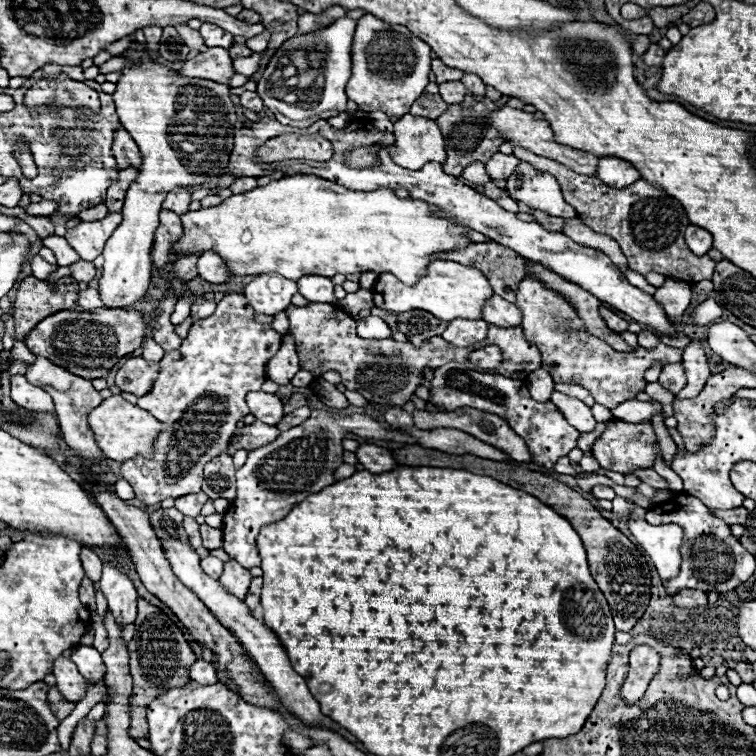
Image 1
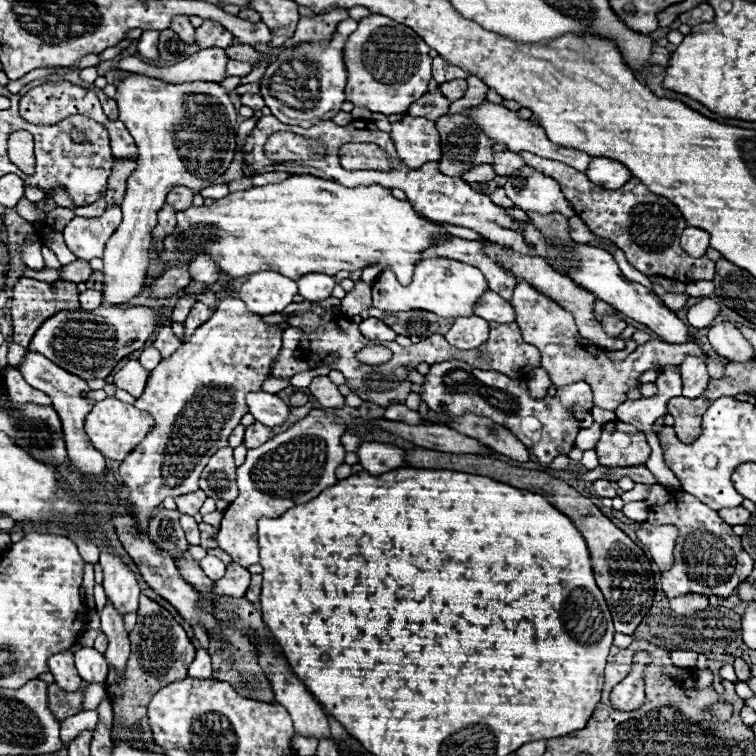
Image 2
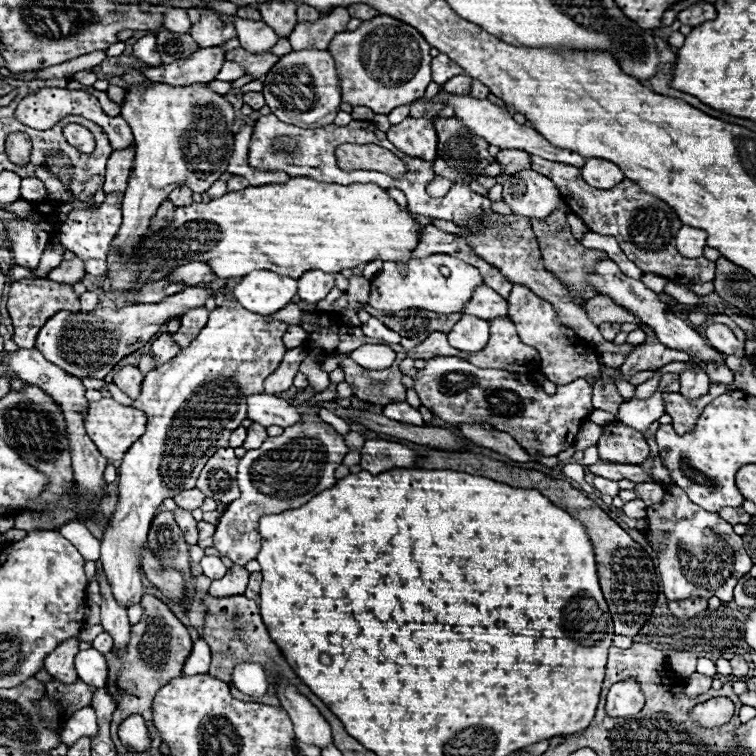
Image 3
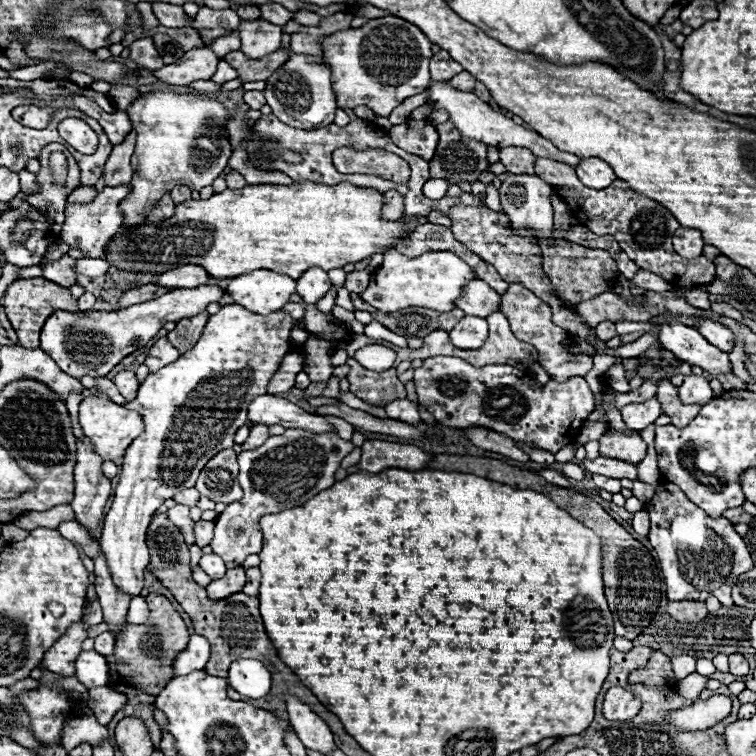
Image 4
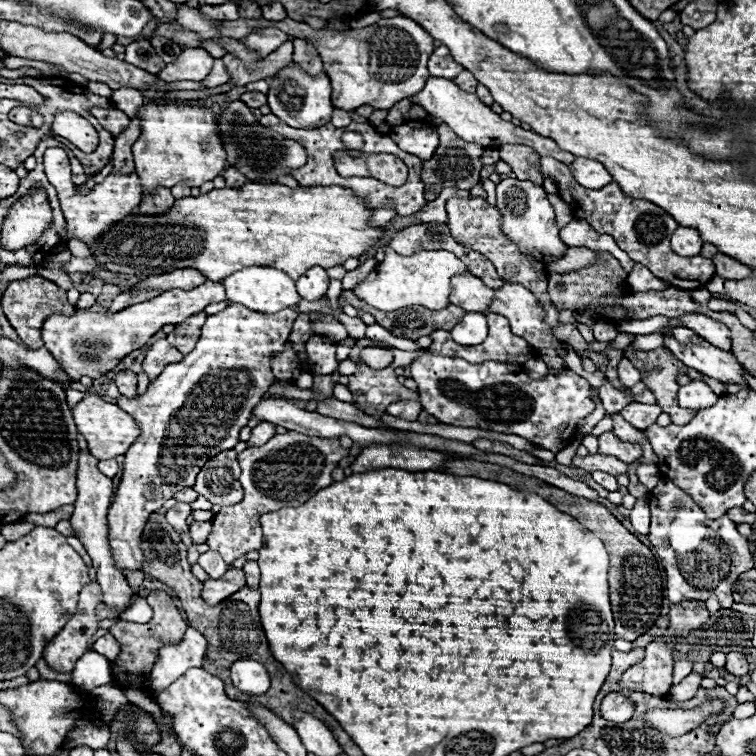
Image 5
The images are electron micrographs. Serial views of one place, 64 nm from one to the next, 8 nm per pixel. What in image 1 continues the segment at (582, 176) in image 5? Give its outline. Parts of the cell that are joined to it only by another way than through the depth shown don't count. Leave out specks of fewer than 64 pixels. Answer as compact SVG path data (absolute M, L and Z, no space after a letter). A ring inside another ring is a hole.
M604 156L598 164L598 172L596 178L600 178L604 184L612 186L612 188L624 188L634 184L636 180L640 180L640 172L628 164L626 160L620 160L618 156Z

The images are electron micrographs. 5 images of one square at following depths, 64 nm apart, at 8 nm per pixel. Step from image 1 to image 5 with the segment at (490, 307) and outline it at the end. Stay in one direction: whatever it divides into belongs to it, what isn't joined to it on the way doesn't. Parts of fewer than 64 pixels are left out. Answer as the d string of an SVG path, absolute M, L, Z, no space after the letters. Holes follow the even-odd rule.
M472 274L452 278L454 294L450 296L450 304L464 308L466 312L486 312L492 302L494 290L488 288L480 278Z

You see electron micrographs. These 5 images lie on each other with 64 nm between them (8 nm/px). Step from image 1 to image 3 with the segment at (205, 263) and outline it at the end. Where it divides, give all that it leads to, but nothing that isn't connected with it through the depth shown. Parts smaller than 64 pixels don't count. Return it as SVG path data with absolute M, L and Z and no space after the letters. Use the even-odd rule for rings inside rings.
M190 262L190 264L184 264L184 266L176 268L170 274L170 278L182 280L186 286L198 286L198 284L210 284L216 278L216 274L204 262Z

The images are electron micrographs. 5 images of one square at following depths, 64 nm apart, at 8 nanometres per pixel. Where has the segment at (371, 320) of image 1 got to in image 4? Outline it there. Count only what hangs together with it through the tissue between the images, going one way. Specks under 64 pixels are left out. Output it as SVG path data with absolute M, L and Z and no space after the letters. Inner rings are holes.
M372 320L370 324L364 326L364 334L366 334L368 338L374 338L374 340L386 340L386 342L390 342L390 344L394 344L394 346L406 348L406 338L396 336L392 330L384 328L384 326L382 326L380 322L376 322L376 320Z

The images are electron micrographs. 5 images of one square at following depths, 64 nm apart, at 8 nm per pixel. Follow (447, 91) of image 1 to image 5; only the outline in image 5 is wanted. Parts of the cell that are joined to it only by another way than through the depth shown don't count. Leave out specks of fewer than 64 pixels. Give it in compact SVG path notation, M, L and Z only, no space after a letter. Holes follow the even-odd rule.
M468 70L460 72L460 74L454 78L454 84L456 84L456 86L460 86L462 90L466 90L466 92L476 92L476 86L478 86L476 78L474 78Z

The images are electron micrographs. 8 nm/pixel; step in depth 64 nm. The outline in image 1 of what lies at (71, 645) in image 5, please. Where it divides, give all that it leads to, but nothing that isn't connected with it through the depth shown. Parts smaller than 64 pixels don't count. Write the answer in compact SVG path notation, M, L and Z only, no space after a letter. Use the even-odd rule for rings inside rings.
M60 656L54 662L54 676L56 676L56 688L68 702L80 702L86 696L88 682L84 676L80 676L76 664L70 658Z

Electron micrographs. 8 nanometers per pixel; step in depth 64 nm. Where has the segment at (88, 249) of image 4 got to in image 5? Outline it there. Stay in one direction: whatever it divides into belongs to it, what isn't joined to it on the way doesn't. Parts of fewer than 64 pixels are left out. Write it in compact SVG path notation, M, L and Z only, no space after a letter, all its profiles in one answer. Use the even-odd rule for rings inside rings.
M48 148L44 152L44 172L50 180L50 184L56 188L62 212L66 216L66 240L78 238L82 240L90 250L92 250L92 240L104 236L104 232L112 226L118 224L124 216L128 216L138 204L140 204L140 180L136 174L118 174L112 172L102 184L96 184L96 188L88 196L80 196L74 190L74 184L70 180L70 162L68 156L62 148Z

